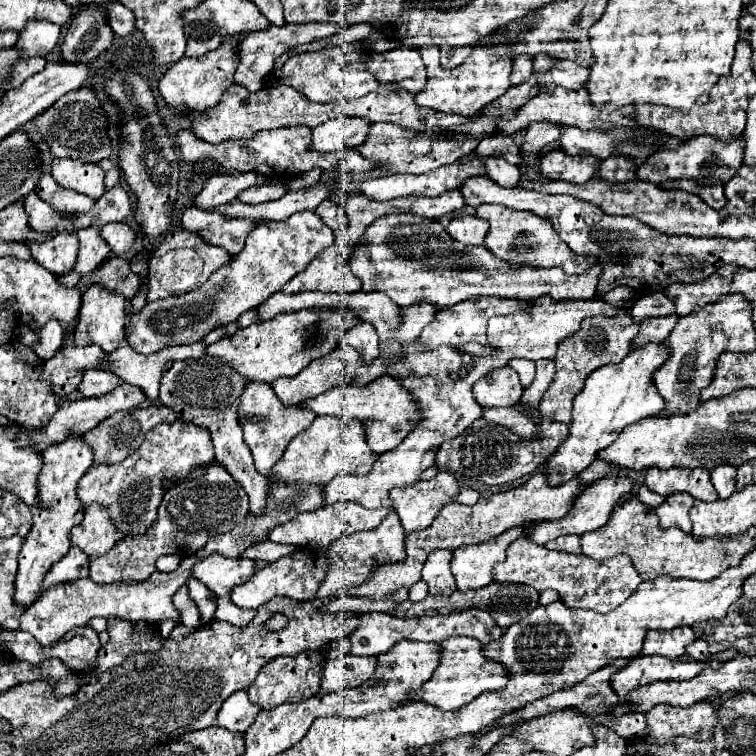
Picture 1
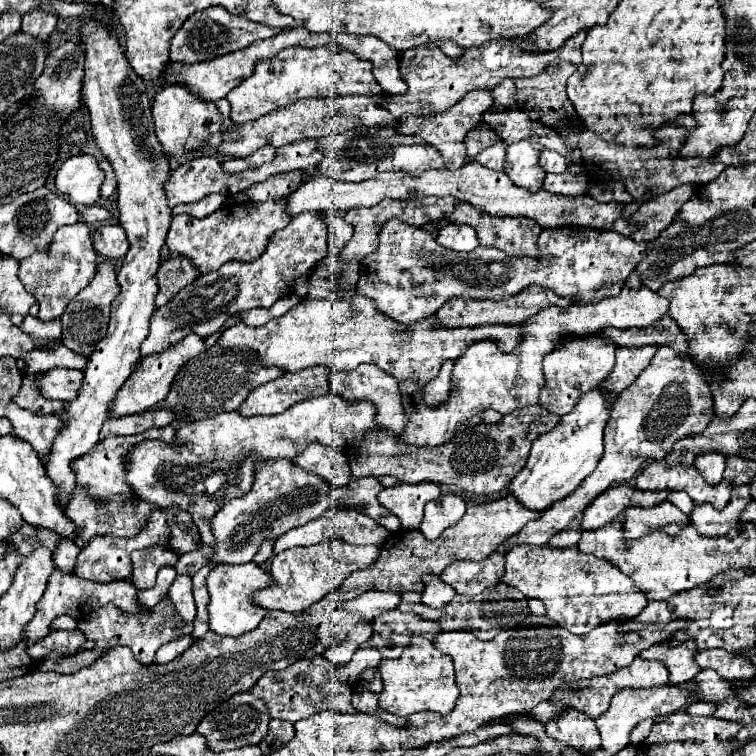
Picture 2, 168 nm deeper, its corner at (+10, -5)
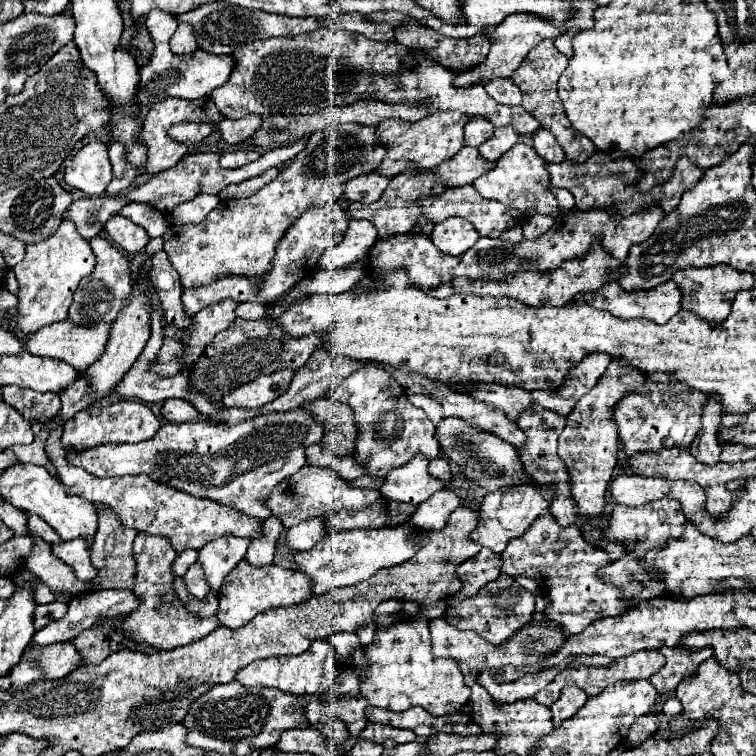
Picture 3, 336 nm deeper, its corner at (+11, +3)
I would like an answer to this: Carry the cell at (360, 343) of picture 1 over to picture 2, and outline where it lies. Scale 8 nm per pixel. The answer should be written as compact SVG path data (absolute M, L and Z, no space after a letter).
M360 364L354 370L342 370L332 374L330 380L330 394L338 394L344 400L370 400L376 404L376 422L386 428L388 432L400 434L408 422L408 416L404 414L402 408L402 400L400 400L400 390L398 390L398 380L394 380L394 376L382 372L378 366L374 364Z

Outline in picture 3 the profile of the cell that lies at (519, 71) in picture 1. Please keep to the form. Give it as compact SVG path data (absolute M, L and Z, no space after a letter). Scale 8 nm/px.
M503 78L493 80L493 82L485 84L485 90L499 104L505 104L505 106L519 106L521 104L521 90L511 80L503 80Z

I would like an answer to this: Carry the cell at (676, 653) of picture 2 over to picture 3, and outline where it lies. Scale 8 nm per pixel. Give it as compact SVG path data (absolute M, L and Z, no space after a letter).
M661 648L659 652L665 656L667 662L659 672L655 672L649 678L649 682L661 694L673 692L677 688L677 684L681 684L681 680L697 674L697 668L701 662L705 662L707 658L713 656L711 648L693 650L693 652L685 650L685 648Z

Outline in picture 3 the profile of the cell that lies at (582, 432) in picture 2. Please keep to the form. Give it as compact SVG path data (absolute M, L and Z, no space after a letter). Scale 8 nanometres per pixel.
M537 484L521 486L521 488L517 486L505 492L497 490L487 494L479 506L479 526L471 532L473 542L491 548L495 554L503 554L507 548L507 542L511 538L521 536L537 520L537 516L551 506L551 498L553 498L553 490Z

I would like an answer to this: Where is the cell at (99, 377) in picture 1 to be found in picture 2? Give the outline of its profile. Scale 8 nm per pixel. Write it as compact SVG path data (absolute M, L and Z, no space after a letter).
M52 368L44 374L42 378L42 394L46 398L54 398L54 400L64 400L64 402L72 402L78 392L80 392L80 384L82 384L84 372L82 370L68 370L68 368Z

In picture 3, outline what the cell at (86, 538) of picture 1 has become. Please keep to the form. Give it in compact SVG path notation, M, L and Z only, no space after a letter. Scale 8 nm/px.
M55 428L51 436L45 442L45 452L51 464L59 472L59 480L67 486L69 494L77 494L81 498L87 498L93 504L105 502L111 510L117 512L121 522L129 528L135 528L137 532L145 534L159 534L171 540L173 548L177 552L183 552L187 548L201 550L207 542L221 538L221 536L239 536L239 538L249 538L255 540L263 534L263 520L249 518L243 512L237 512L235 508L217 504L215 500L209 498L197 498L189 496L185 492L179 492L173 486L167 484L157 484L155 480L149 480L145 474L137 476L121 476L121 478L97 478L89 474L85 468L71 466L65 460L65 448L61 446L61 432L63 428Z

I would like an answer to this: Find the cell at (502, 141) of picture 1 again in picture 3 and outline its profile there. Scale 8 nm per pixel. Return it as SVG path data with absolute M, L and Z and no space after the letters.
M469 116L469 122L465 124L465 144L477 148L493 136L493 130L495 126L489 124L489 120L483 116Z

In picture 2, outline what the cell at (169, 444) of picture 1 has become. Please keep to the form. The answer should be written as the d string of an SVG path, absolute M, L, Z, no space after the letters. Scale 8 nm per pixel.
M164 426L164 428L150 428L142 436L136 438L120 438L120 436L108 436L102 444L94 446L90 452L80 456L72 462L76 472L76 484L86 488L86 494L94 500L110 500L112 496L130 496L136 498L130 484L126 484L126 456L128 452L142 440L160 440L160 442L176 442L176 428Z

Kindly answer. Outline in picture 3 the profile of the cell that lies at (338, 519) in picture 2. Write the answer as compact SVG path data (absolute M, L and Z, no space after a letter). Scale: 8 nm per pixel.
M325 518L305 520L287 530L287 546L293 550L309 550L313 548L313 544L317 544L317 540L323 538L323 532L325 532Z

